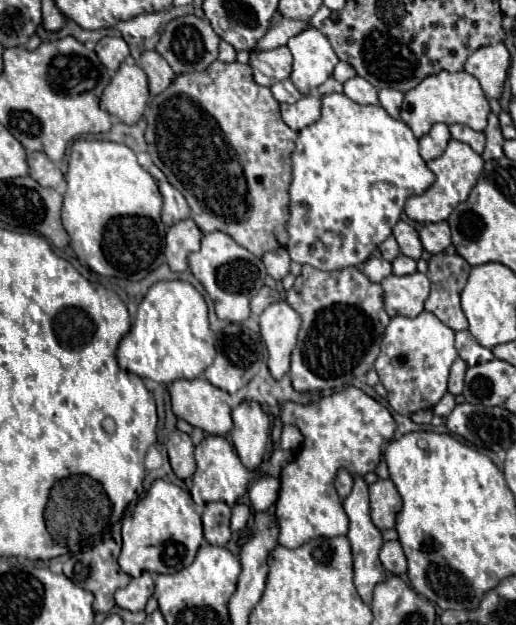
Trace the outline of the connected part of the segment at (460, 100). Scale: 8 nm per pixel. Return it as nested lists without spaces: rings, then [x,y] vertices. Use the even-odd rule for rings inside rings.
[[[437,72],[427,78],[423,78],[415,88],[405,92],[403,106],[399,112],[399,118],[411,128],[415,138],[421,138],[431,130],[433,124],[465,124],[473,130],[483,130],[487,126],[487,116],[491,112],[491,106],[481,90],[481,84],[477,78],[473,78],[467,72]]]

